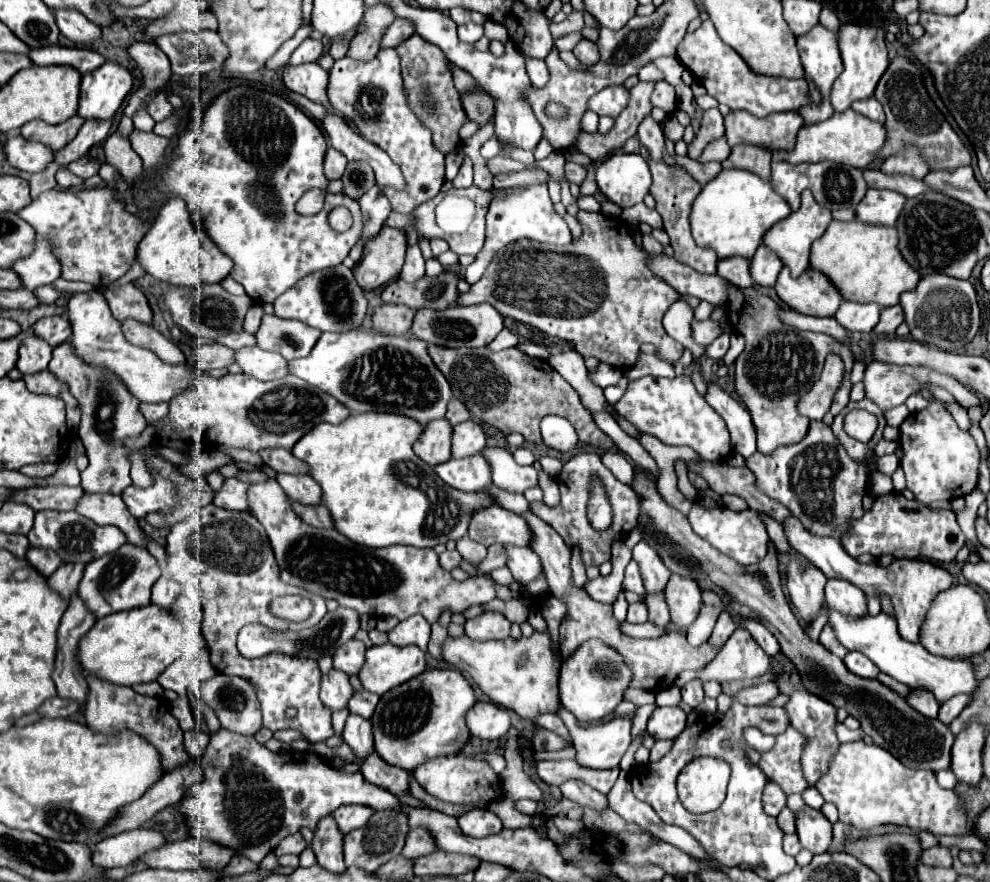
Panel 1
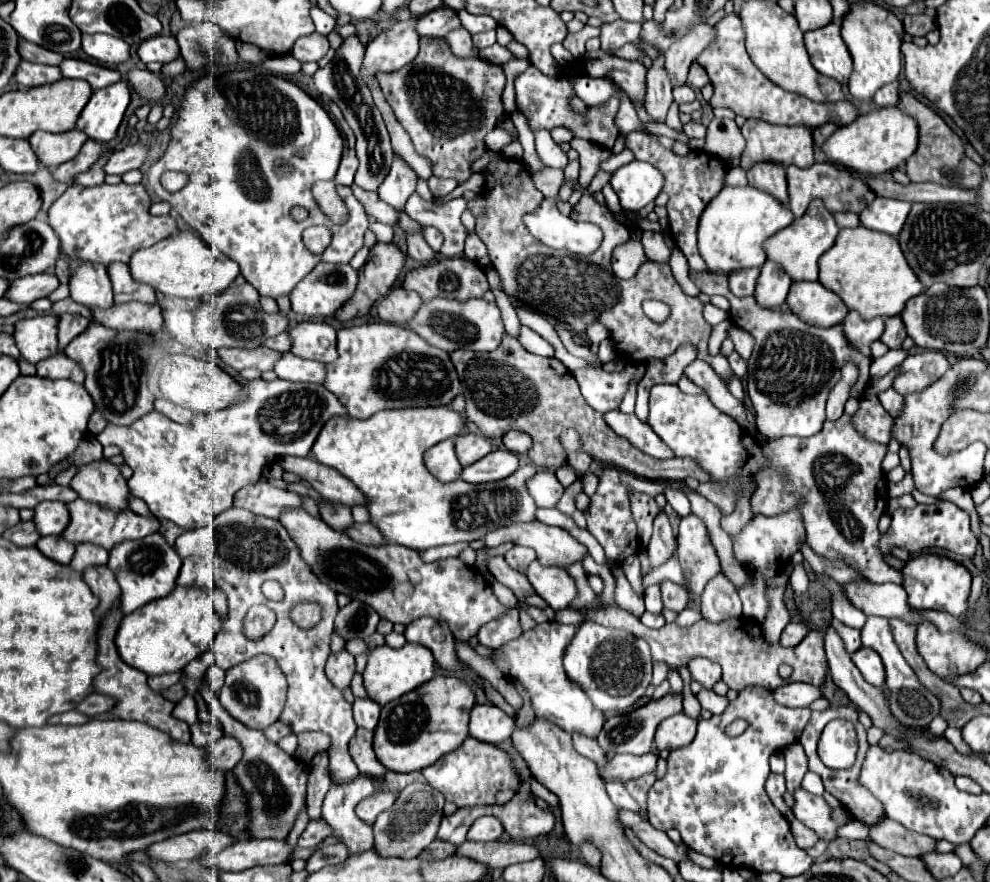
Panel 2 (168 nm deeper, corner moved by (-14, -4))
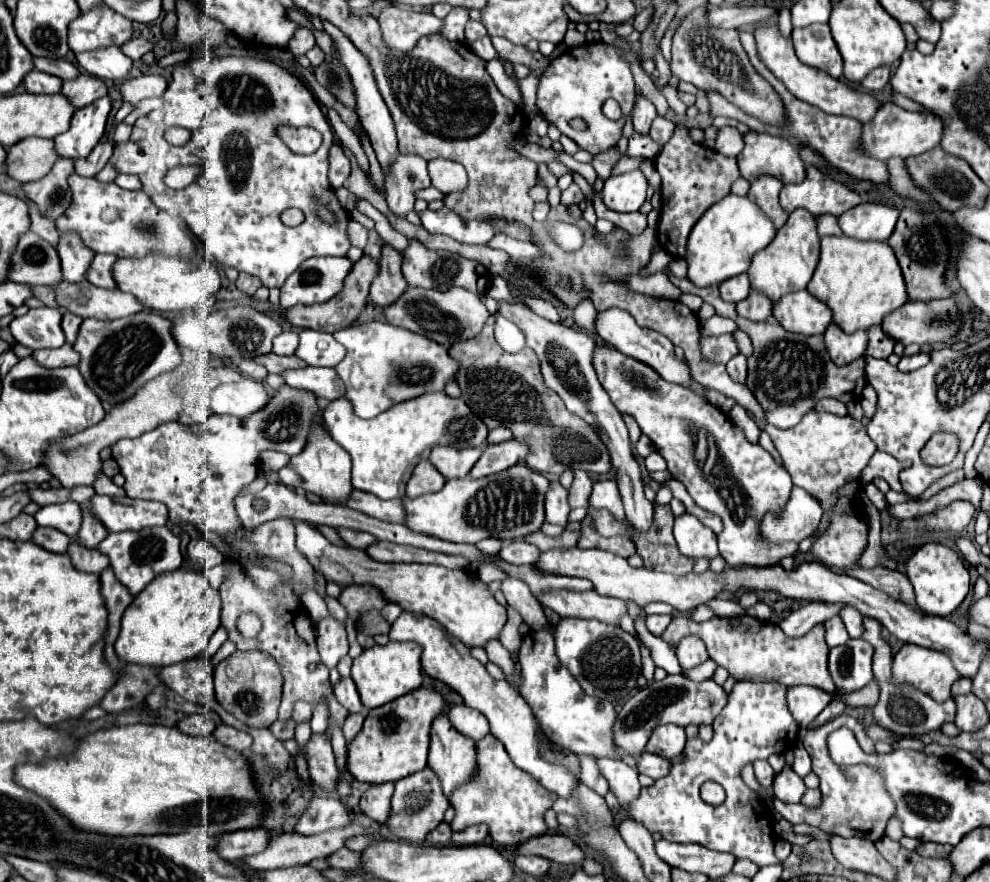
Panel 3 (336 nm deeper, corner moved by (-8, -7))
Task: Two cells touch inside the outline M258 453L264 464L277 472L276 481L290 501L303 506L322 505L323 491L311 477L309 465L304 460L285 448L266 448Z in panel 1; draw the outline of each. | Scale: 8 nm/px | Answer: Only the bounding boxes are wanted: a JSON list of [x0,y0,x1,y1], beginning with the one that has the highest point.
[[258,448,310,475],[276,473,323,506]]

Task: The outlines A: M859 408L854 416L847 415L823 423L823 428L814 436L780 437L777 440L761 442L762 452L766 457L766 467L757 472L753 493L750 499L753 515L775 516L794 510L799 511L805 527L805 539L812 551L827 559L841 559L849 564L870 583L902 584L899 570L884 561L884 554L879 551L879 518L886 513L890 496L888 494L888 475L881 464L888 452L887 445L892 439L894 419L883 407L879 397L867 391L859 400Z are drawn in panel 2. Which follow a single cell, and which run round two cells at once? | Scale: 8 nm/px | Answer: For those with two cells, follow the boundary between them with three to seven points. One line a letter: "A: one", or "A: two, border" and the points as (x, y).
A: two, border (852, 417), (850, 423), (865, 439), (886, 446)

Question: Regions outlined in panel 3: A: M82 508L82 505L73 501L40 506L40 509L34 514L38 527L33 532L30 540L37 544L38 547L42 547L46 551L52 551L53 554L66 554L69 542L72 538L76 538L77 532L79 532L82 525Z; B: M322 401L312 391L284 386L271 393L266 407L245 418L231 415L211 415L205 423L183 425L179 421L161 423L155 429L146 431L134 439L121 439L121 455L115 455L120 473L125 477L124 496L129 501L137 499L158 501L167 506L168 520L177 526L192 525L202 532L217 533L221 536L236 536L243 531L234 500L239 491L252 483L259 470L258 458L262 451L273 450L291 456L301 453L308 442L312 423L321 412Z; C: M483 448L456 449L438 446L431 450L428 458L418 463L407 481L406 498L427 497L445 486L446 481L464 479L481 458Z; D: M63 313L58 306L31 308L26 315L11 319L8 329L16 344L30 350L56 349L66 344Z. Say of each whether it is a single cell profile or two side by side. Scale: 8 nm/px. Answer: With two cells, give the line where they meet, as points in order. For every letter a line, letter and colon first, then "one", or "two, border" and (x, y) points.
A: two, border (38, 526), (55, 528), (72, 537)
B: one
C: two, border (428, 458), (428, 461), (446, 480)
D: one

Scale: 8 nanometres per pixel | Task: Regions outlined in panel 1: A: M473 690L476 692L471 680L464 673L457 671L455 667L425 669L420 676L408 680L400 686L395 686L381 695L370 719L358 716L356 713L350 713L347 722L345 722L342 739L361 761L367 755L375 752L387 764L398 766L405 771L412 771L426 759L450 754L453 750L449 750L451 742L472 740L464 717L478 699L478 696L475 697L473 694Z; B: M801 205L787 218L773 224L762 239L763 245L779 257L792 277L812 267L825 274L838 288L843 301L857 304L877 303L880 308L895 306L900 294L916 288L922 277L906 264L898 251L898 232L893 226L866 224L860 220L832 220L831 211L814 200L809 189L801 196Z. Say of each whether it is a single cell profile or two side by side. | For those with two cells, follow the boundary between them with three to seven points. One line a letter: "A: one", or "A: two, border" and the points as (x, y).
A: two, border (370, 719), (372, 748), (374, 751)
B: two, border (832, 221), (826, 227), (824, 234), (810, 247), (810, 266)

